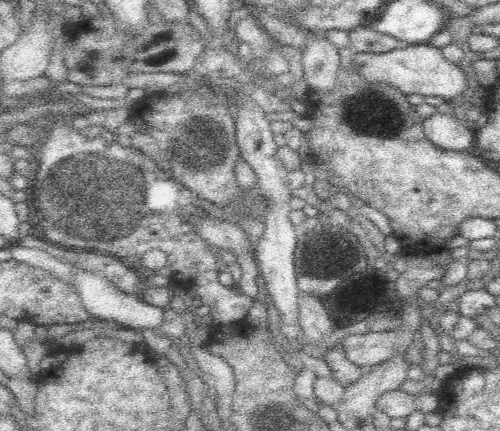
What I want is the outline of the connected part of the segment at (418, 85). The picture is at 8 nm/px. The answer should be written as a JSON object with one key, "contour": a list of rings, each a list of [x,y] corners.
{"contour":[[[431,44],[395,48],[385,54],[357,54],[354,58],[358,72],[369,82],[385,82],[406,95],[422,94],[439,96],[445,100],[461,100],[463,92],[468,88],[468,76],[463,71],[465,63],[447,60],[442,50]]]}

